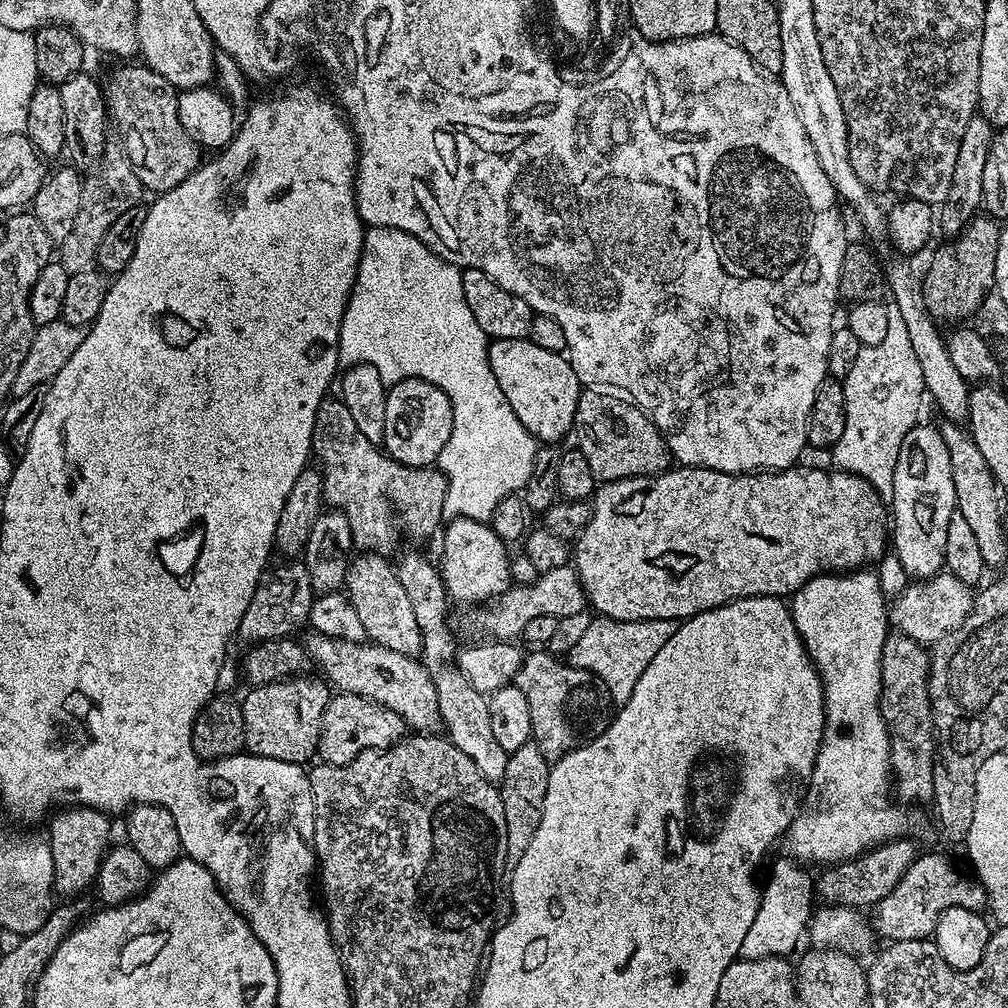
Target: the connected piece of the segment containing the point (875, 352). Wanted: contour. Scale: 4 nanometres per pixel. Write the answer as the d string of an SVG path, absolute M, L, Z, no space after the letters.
M891 299L885 301L885 339L877 346L864 346L858 352L853 369L842 378L846 397L846 427L830 450L839 471L862 477L883 499L891 499L894 469L906 434L919 421L920 406L926 389L922 366L915 357L902 310Z

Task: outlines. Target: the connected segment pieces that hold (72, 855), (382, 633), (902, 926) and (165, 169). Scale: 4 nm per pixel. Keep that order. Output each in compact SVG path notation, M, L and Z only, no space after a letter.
M68 806L57 811L47 821L49 824L46 839L54 862L52 886L59 895L61 892L64 898L72 898L68 896L76 896L87 888L89 891L95 885L96 875L104 861L104 853L110 847L108 839L112 836L112 824L108 820L111 819L97 808Z
M361 553L360 557L353 557L348 566L347 578L345 580L345 591L349 602L354 606L355 613L358 614L358 619L362 622L362 628L366 630L368 635L368 640L373 644L381 644L386 646L390 650L395 650L398 654L406 654L407 656L419 657L421 655L420 647L422 646L422 634L418 630L418 622L414 618L414 609L410 606L410 597L406 594L406 589L403 588L401 580L398 578L395 567L390 563L388 564L387 560L383 555L379 553Z
M928 852L917 855L916 861L902 874L902 880L886 898L882 898L876 907L870 912L870 928L873 933L881 936L881 941L891 942L894 940L926 940L935 933L938 926L938 918L948 908L965 908L971 912L980 912L987 905L988 895L984 893L984 887L975 878L963 876L950 861L944 856L939 856L936 852Z
M145 64L124 66L116 69L104 84L105 104L109 115L122 134L122 150L136 169L141 187L154 190L153 193L169 192L174 186L180 185L194 169L202 163L202 148L192 140L190 134L182 126L179 118L179 91L172 83Z

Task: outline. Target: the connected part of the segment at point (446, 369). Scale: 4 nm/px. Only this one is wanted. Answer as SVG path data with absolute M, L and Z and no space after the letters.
M368 228L365 231L364 249L360 255L358 274L356 275L352 292L348 296L348 305L342 314L342 322L340 323L341 361L348 366L353 364L374 366L374 370L378 370L378 374L382 377L382 382L385 386L391 386L403 380L425 380L434 386L438 386L438 390L442 390L442 394L446 394L446 398L450 398L452 403L450 442L446 442L446 446L442 450L438 461L440 471L448 479L444 515L448 518L463 518L468 522L491 521L494 514L494 506L498 506L498 502L502 502L502 498L515 496L524 489L526 482L530 478L530 466L534 466L534 454L538 447L538 441L526 430L526 426L522 426L522 422L518 422L514 410L510 410L510 402L506 402L506 394L502 394L502 390L498 386L498 378L494 378L494 370L490 370L490 362L488 361L489 343L489 336L484 333L482 326L478 326L470 306L466 306L466 294L462 294L461 269L450 262L446 262L438 254L431 252L414 234L406 234L397 228Z

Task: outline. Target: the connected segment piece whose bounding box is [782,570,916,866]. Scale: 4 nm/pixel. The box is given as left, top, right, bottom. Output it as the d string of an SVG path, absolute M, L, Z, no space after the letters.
M849 570L839 574L821 574L807 580L790 597L792 621L804 643L804 649L820 673L824 687L824 733L818 746L811 777L802 793L803 807L797 811L784 833L787 855L805 865L831 866L845 860L855 860L878 844L899 840L909 835L916 816L907 812L895 799L888 797L894 788L892 747L888 727L880 713L880 663L882 646L890 625L884 592L872 570Z

